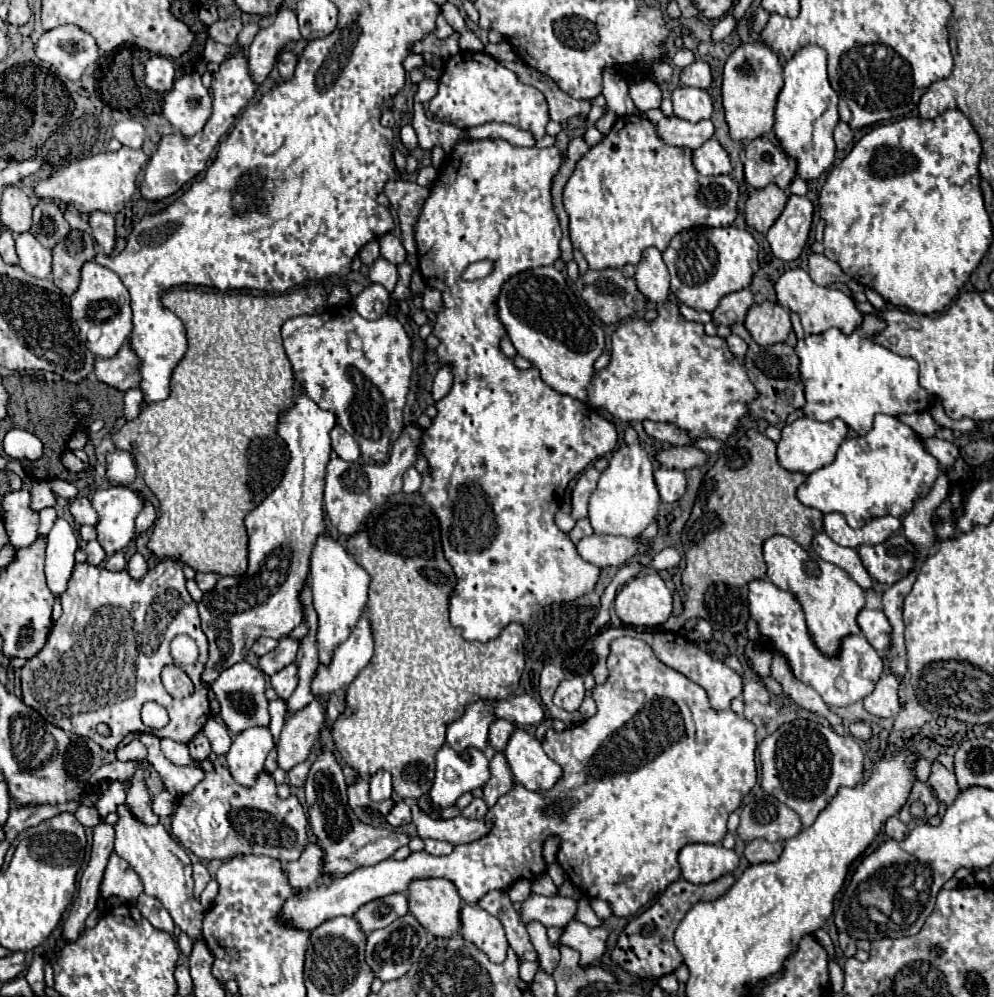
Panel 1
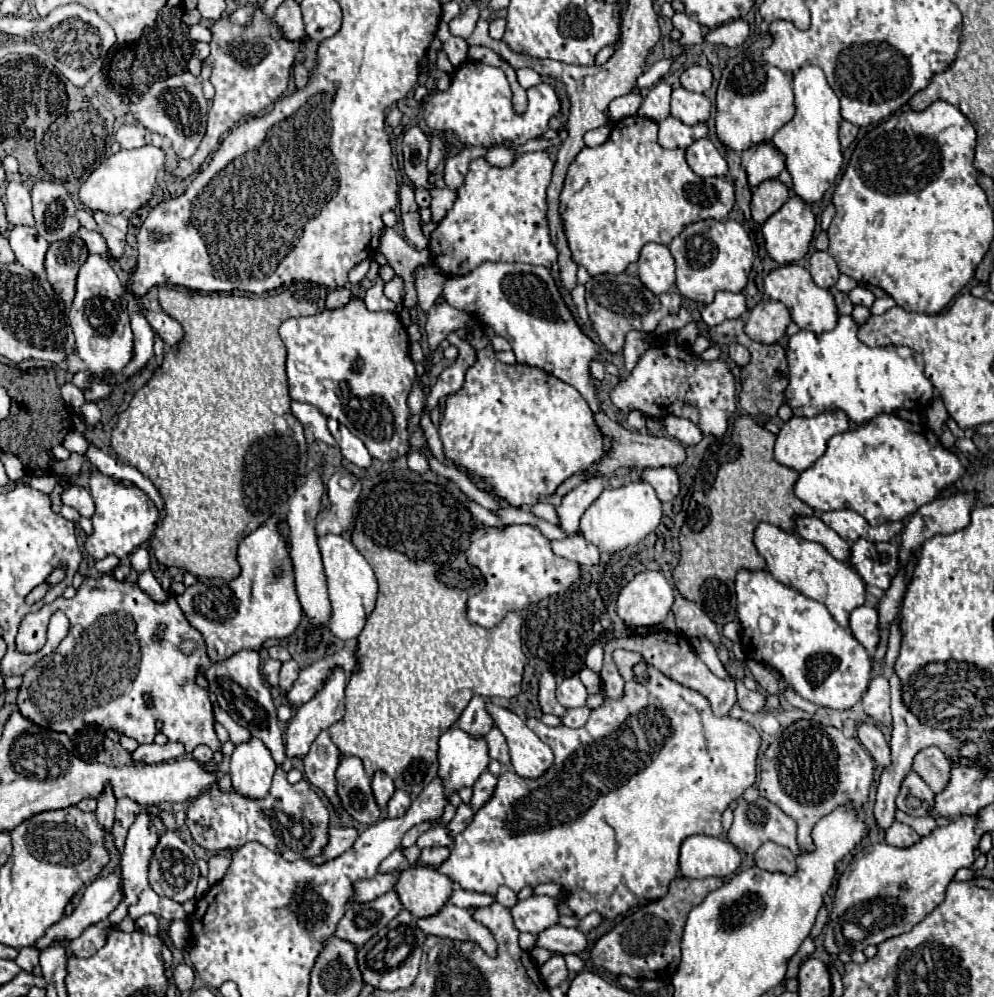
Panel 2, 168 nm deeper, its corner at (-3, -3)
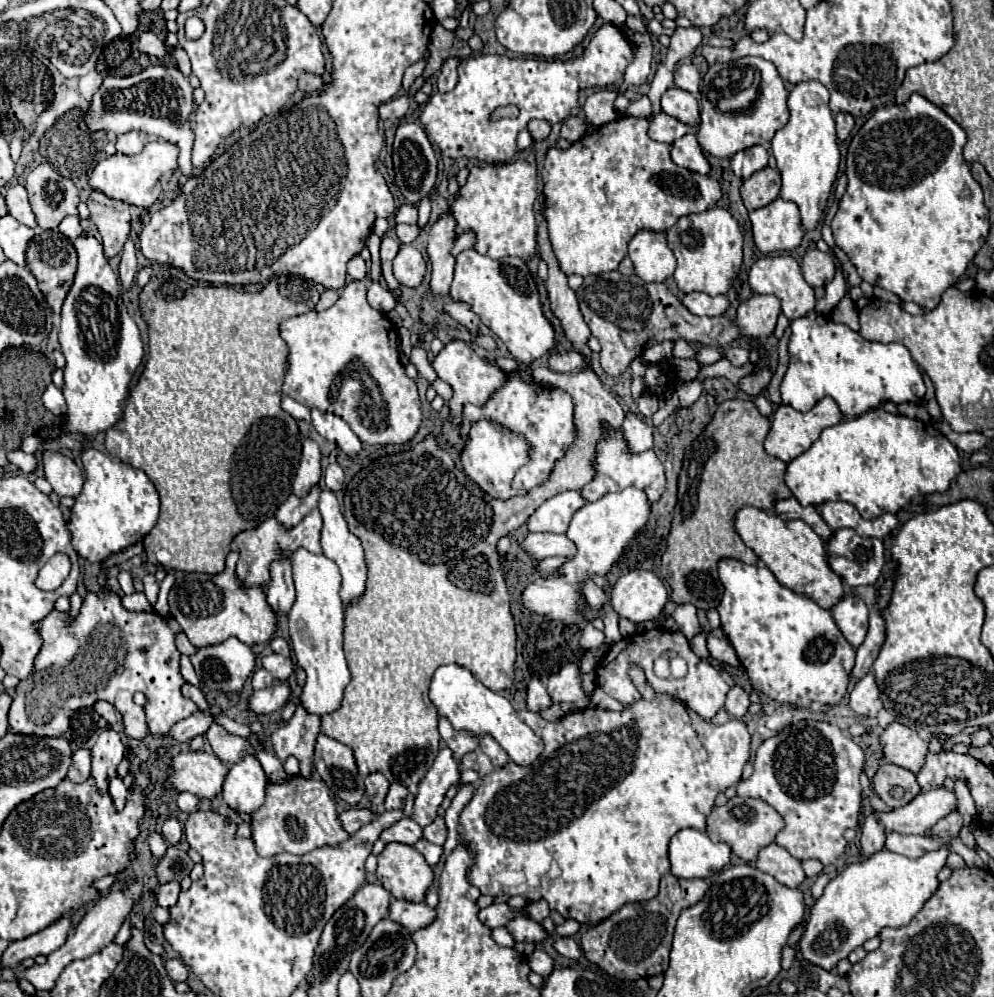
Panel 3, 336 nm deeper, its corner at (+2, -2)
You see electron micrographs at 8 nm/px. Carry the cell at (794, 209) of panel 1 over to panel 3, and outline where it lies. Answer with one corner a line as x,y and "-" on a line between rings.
774,199
772,203
750,211
754,243
762,253
782,253
800,245
804,229
796,203

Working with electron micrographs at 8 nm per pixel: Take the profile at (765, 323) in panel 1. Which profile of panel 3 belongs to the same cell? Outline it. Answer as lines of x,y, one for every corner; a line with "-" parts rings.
752,295
740,303
736,311
736,325
744,337
764,339
772,335
778,315
780,303
774,295

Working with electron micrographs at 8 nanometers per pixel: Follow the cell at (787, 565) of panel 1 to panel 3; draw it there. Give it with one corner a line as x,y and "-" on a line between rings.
742,507
734,515
734,529
744,545
750,547
788,589
812,597
824,609
832,609
842,599
844,585
826,561
824,541
802,519
784,521
774,511

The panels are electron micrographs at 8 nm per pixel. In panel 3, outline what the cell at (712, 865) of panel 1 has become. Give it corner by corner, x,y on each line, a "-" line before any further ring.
680,829
670,839
670,865
672,873
680,879
706,879
718,871
722,871
726,865
730,865
730,847
726,843
714,843
704,831
698,829

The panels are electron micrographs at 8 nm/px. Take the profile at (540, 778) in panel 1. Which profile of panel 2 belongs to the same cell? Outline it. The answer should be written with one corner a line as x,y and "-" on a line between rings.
487,702
487,710
493,716
497,728
503,732
509,744
511,764
515,774
521,778
539,778
543,776
553,762
553,752
547,744
543,744
527,724
511,710

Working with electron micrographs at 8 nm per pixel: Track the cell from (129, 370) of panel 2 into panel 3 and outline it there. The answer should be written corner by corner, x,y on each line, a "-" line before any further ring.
128,237
122,249
122,259
120,259
120,279
124,289
130,289
130,283
134,281
138,271
138,263
136,263
136,245
134,241

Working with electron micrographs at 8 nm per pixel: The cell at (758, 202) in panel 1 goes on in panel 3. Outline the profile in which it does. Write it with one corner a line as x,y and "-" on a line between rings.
760,169
758,173
752,173
742,183
742,199
748,211
754,211
758,207
764,207
772,203
780,193
780,173
778,169

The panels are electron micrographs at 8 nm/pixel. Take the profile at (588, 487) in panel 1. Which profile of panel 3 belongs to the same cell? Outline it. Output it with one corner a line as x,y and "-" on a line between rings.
566,491
544,501
528,519
528,531
566,533
572,515
584,505
580,491

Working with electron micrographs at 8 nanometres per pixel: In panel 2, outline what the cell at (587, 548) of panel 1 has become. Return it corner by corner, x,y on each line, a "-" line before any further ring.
569,536
565,540
553,540
551,546
553,546
553,552
557,556
563,556
567,560
575,560
575,562
587,564
587,566
597,566
599,558
601,558
599,548
591,546
581,536

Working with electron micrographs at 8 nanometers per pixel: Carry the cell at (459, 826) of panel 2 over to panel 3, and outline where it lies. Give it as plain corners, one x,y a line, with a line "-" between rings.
436,817
430,825
422,829
422,837
434,845
444,845
446,841
446,823
442,817

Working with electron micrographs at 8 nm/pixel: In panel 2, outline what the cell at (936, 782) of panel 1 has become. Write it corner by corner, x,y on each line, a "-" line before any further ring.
931,746
931,748
921,750
915,756
913,770
927,782
927,786
935,794
939,794
939,790
943,790
943,786
947,786
947,782
949,782
951,762
937,746

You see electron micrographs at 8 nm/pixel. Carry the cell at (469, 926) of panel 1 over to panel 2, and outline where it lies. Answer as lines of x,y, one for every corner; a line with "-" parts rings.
443,906
443,910
431,918
421,918
417,920
419,928
425,934
433,934
433,936
441,936
441,938
451,938
451,940
461,940
461,942
475,942
483,948
485,954
491,954
495,958
495,938
491,934
491,930
487,930
485,926
479,926
479,922
475,922
475,918
471,918
469,910
457,908
457,906

